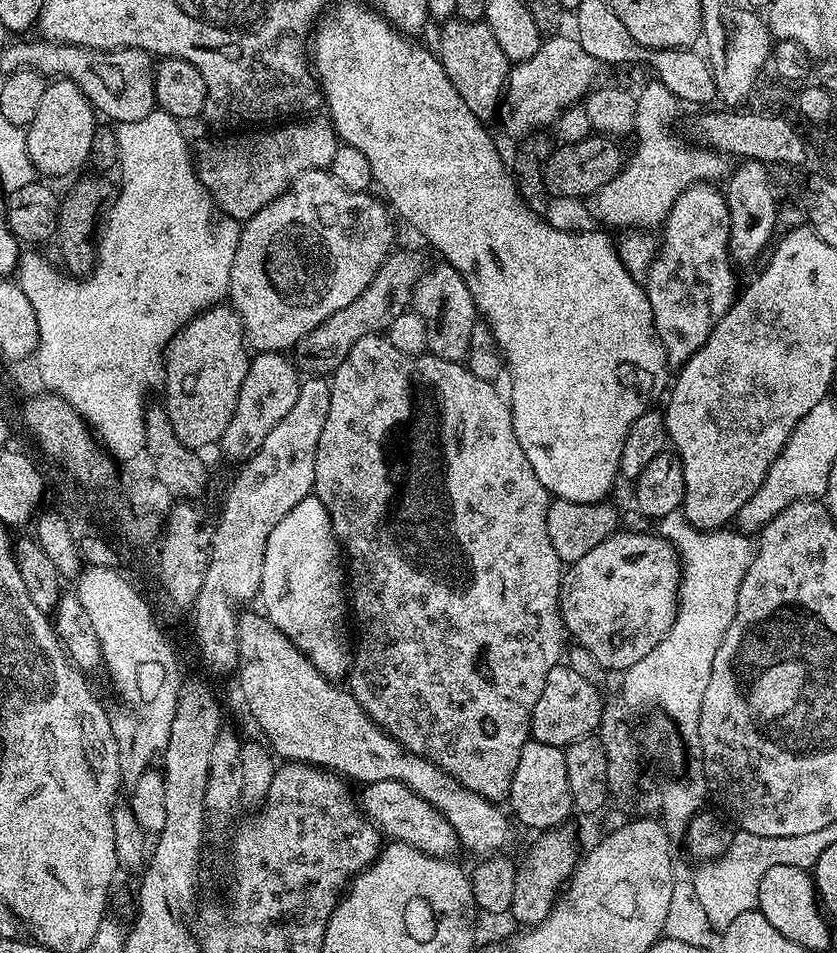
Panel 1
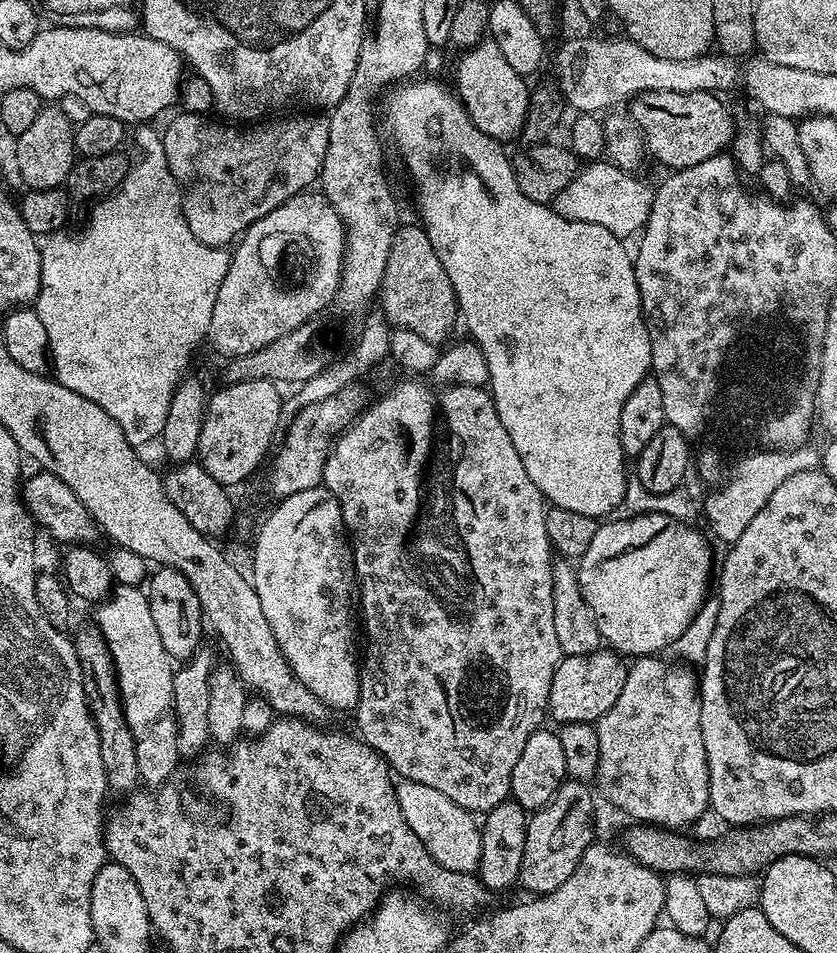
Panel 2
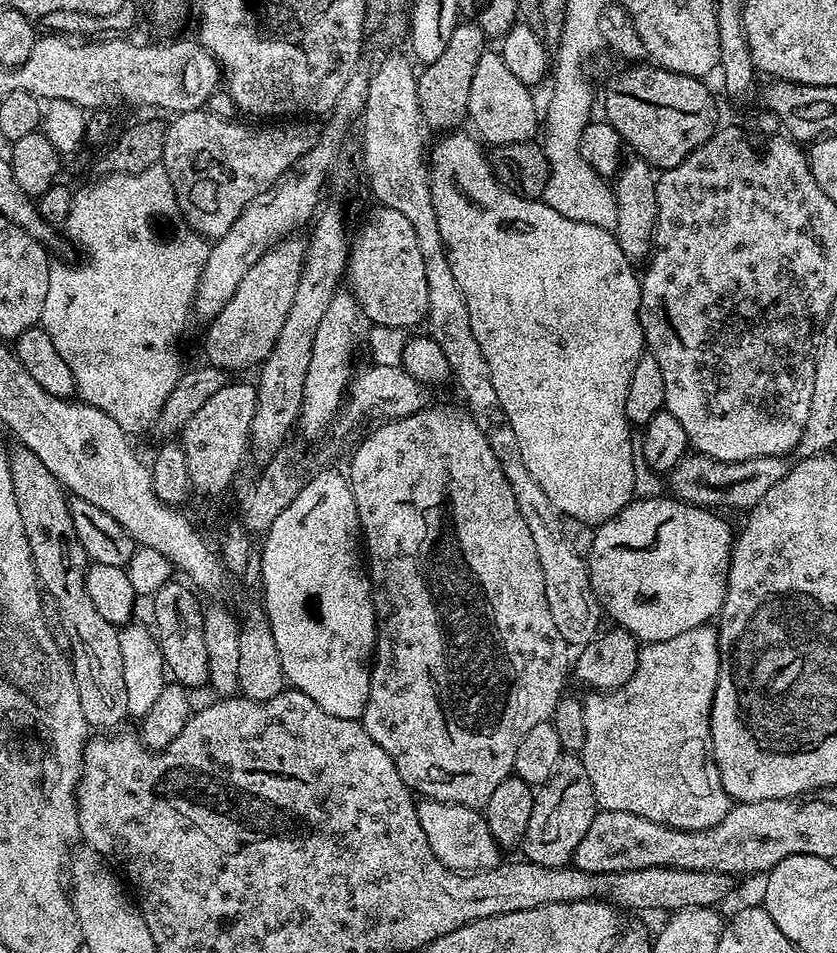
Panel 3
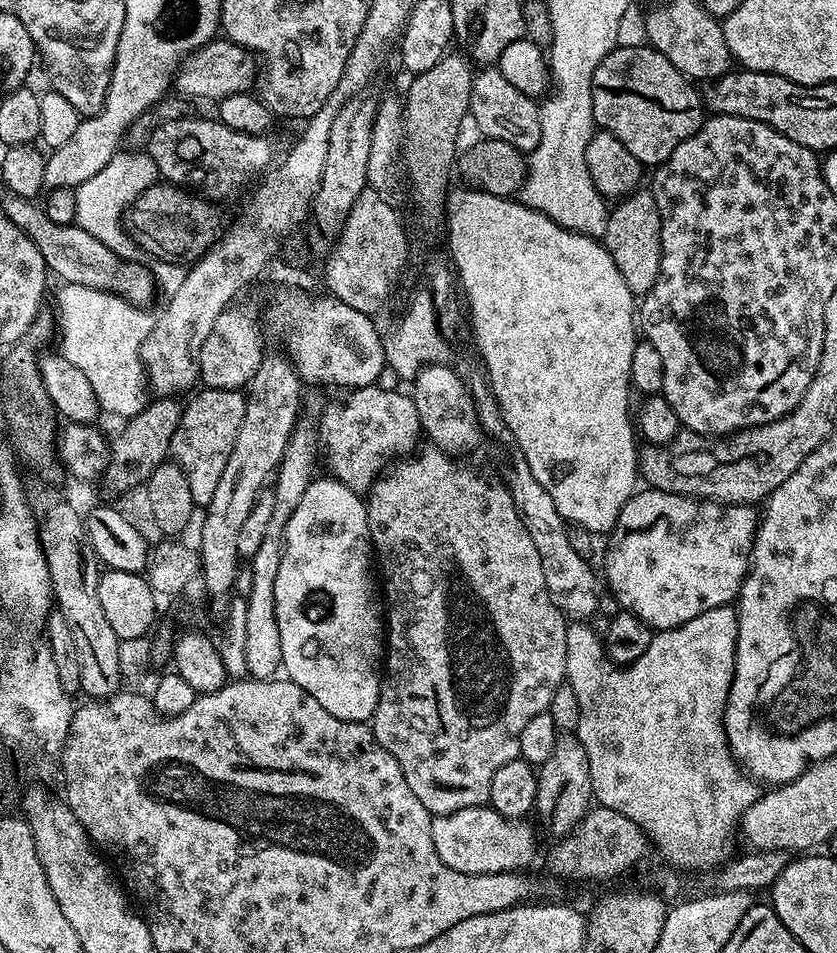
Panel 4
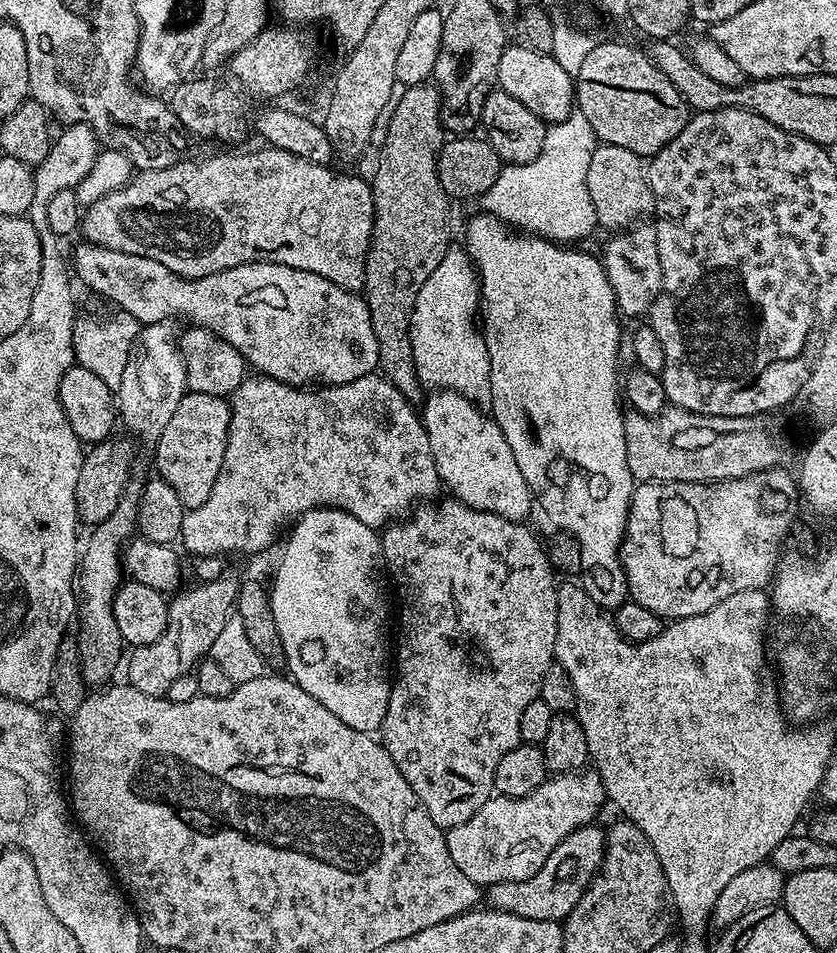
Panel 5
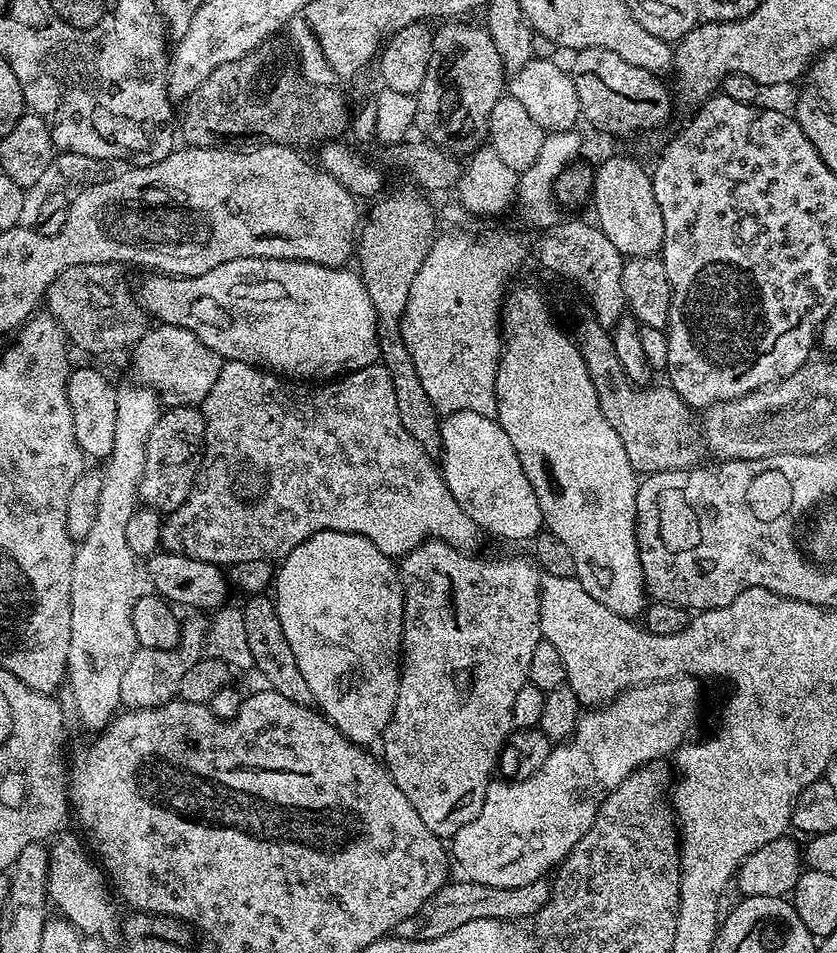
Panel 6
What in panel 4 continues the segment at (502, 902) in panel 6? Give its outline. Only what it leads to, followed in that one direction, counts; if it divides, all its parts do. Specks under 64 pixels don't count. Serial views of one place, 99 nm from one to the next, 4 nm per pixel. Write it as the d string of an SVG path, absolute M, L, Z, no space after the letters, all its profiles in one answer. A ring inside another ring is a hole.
M589 807L576 826L555 841L548 856L548 868L560 880L612 880L628 872L647 852L650 841L642 829L618 810Z

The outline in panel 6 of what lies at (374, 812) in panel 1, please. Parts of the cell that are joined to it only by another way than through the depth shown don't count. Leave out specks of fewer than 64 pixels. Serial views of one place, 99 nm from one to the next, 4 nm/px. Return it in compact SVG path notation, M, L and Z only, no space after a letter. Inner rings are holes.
M675 676L669 680L656 680L653 684L628 688L615 700L610 700L595 710L585 711L572 735L553 746L546 762L542 762L542 770L534 770L530 778L513 781L489 779L486 798L482 802L482 810L478 810L478 818L474 818L474 822L466 822L466 826L462 826L462 830L458 830L450 838L450 856L455 867L457 864L467 879L503 888L526 886L547 877L567 858L570 850L578 846L582 834L586 834L586 830L594 826L594 818L602 802L606 802L608 795L635 768L671 757L677 748L689 743L697 735L700 684L701 681L695 676Z

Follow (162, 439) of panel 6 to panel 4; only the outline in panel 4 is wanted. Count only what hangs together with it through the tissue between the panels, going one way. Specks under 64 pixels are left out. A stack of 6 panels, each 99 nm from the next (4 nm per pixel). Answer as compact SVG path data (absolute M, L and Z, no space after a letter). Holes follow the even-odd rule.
M204 388L196 394L189 404L183 405L184 413L178 422L178 430L174 430L172 435L170 456L184 472L186 482L190 482L193 505L206 506L210 498L214 498L222 470L226 470L226 458L230 458L230 450L234 450L234 438L238 438L238 430L246 414L246 396L234 388Z

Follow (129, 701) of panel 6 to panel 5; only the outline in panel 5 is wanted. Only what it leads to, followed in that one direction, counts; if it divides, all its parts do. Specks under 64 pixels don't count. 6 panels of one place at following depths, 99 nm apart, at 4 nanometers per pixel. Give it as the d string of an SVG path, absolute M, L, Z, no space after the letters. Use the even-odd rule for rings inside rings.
M225 574L217 580L197 583L197 588L192 588L189 592L181 591L173 595L162 637L147 646L131 649L126 670L127 683L152 697L165 697L175 679L187 675L209 655L212 643L225 627L226 618L235 609L240 583L241 581L232 577L232 574Z

